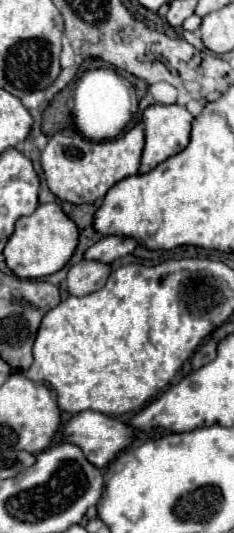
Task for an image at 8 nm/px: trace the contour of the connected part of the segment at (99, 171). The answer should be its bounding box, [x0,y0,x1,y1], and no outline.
[40,126,144,204]

